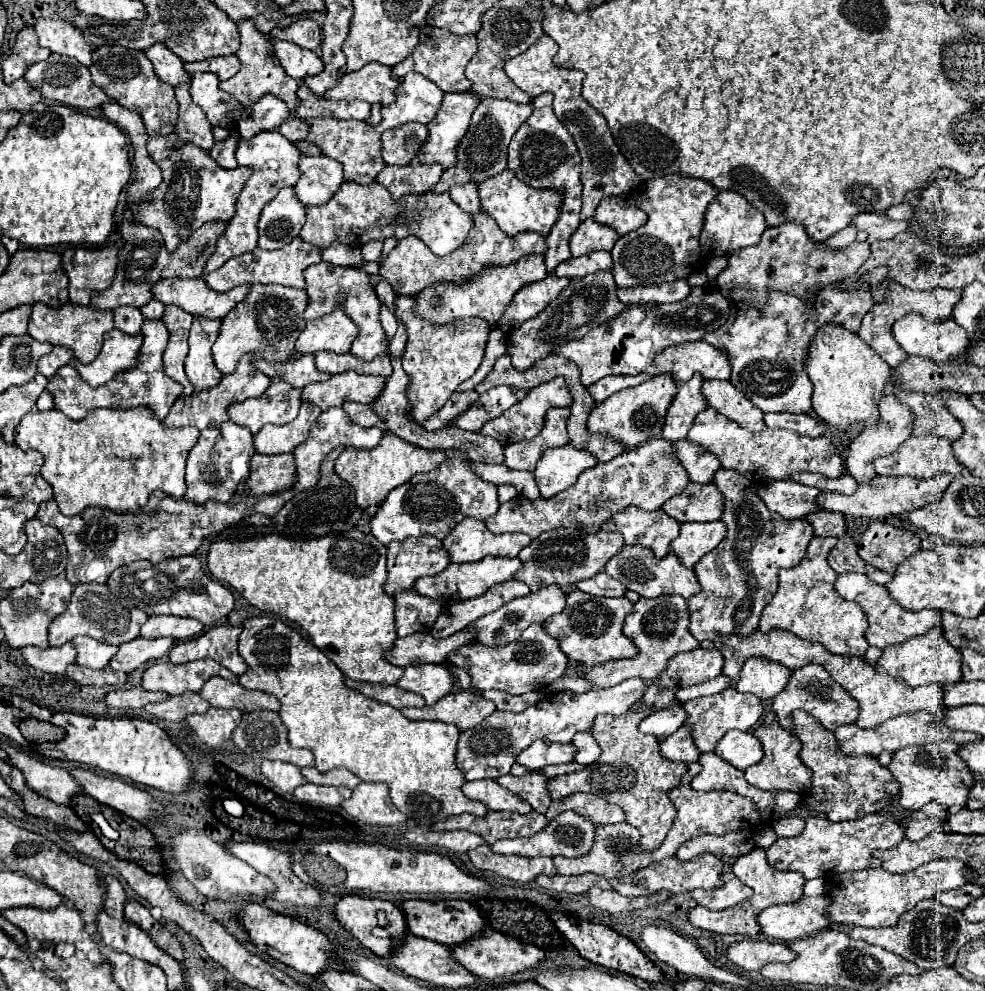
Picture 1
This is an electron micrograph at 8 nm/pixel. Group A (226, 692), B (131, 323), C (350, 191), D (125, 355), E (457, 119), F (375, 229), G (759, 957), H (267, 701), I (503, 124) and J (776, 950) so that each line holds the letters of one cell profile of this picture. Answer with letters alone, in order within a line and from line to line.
A H
B
C F
D
E
G J
I

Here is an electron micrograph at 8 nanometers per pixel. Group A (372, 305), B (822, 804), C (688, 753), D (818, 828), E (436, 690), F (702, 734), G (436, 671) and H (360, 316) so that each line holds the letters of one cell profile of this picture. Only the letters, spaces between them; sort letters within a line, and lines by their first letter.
A H
B
C
D
E G
F

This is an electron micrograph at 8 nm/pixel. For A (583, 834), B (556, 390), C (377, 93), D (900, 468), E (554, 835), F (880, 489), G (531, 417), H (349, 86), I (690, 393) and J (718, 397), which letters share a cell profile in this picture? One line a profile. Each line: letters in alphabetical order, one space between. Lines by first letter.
A E
B G
C H
D
F
I
J

